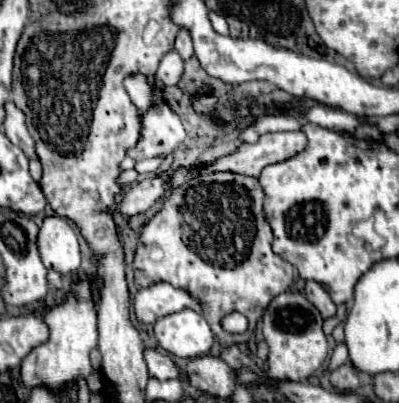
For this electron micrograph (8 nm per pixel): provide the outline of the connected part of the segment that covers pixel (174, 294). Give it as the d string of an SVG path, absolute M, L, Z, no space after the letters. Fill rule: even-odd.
M155 283L147 289L139 289L133 297L135 317L139 323L155 323L159 317L177 313L185 307L201 311L201 305L183 289L175 289L169 283Z

